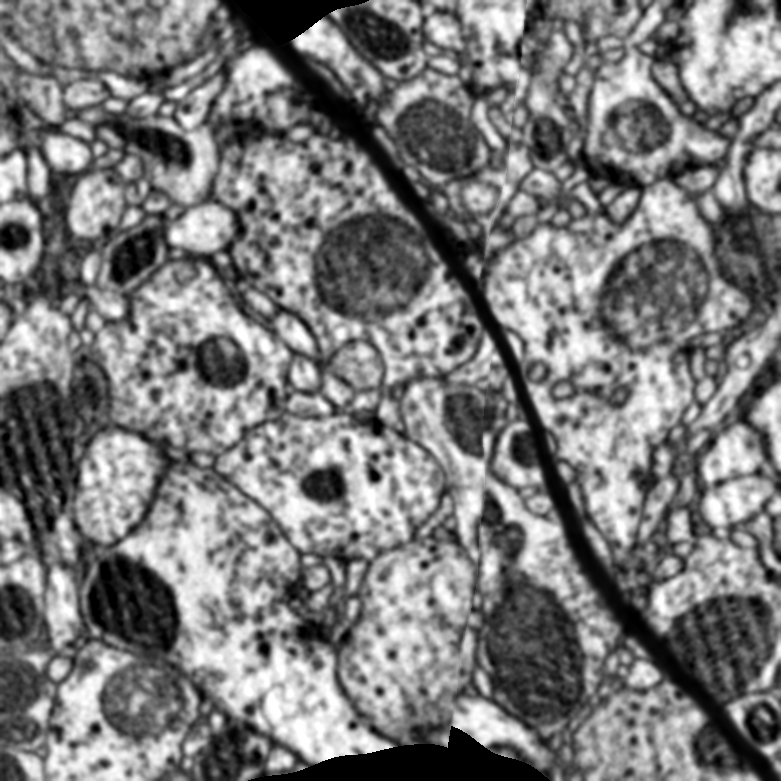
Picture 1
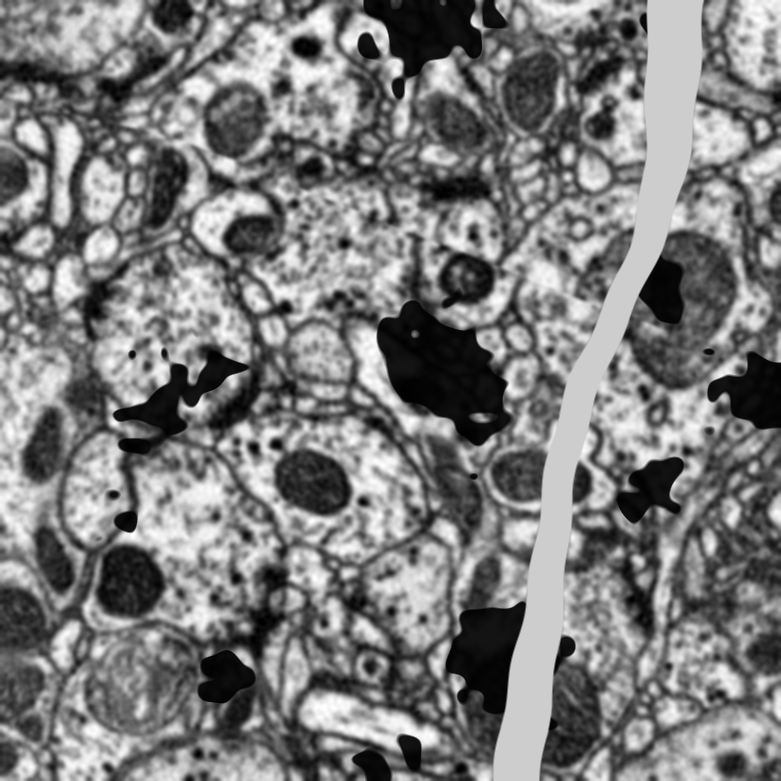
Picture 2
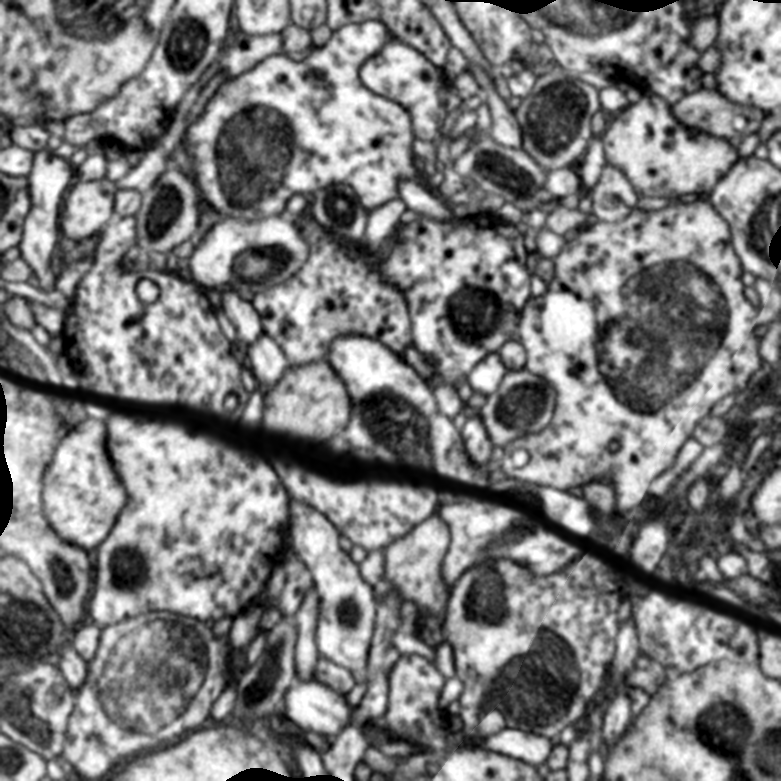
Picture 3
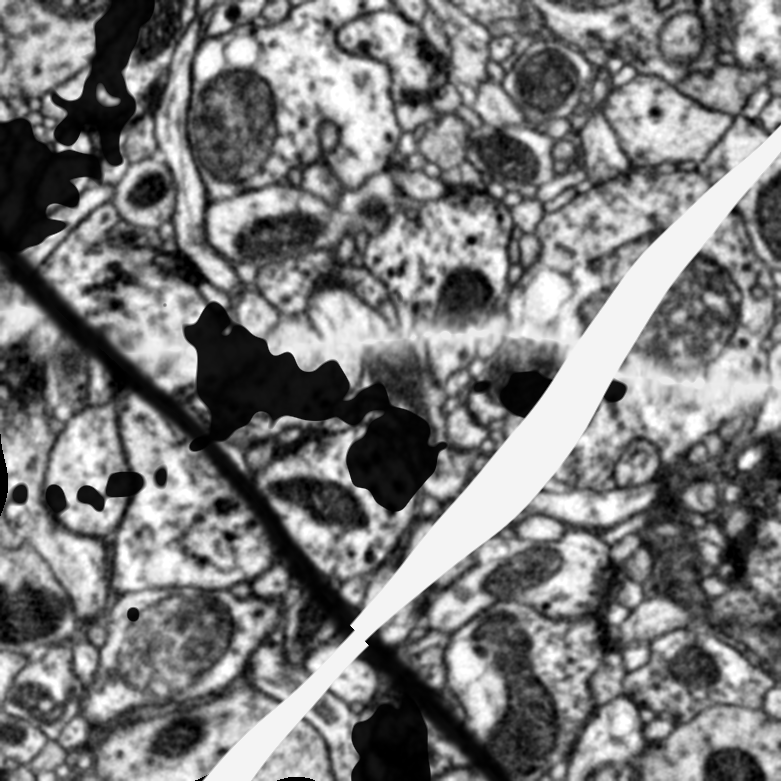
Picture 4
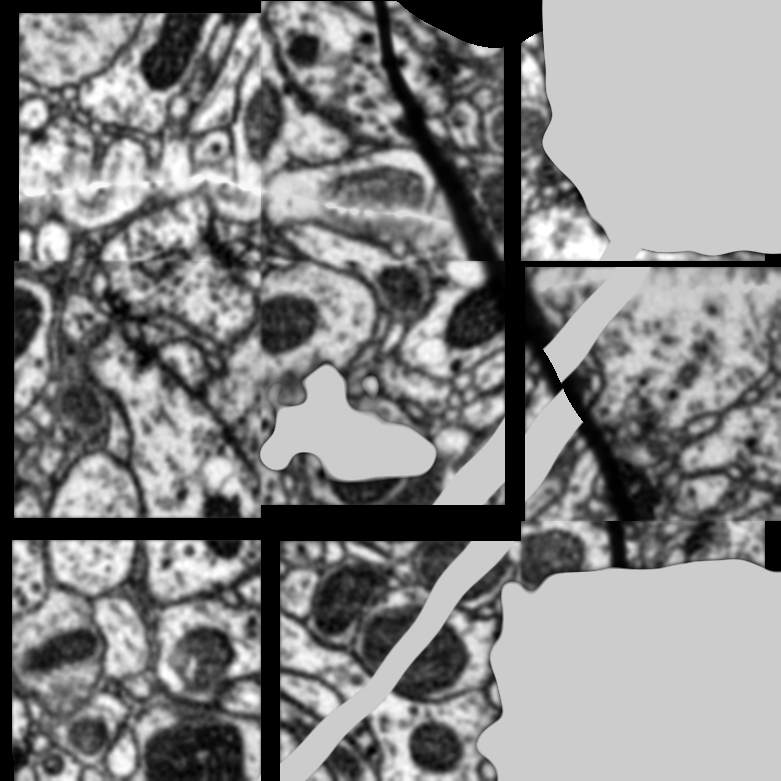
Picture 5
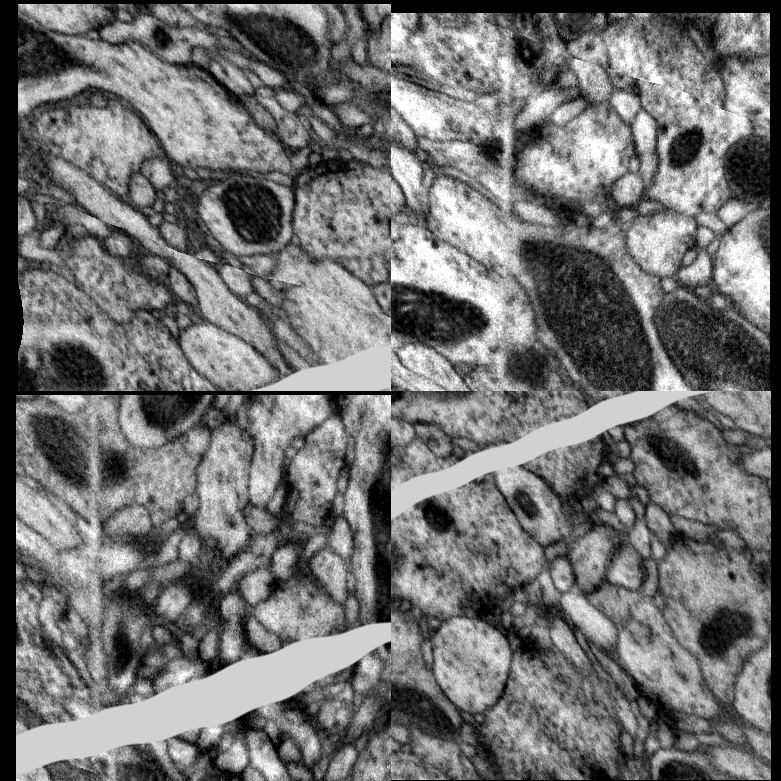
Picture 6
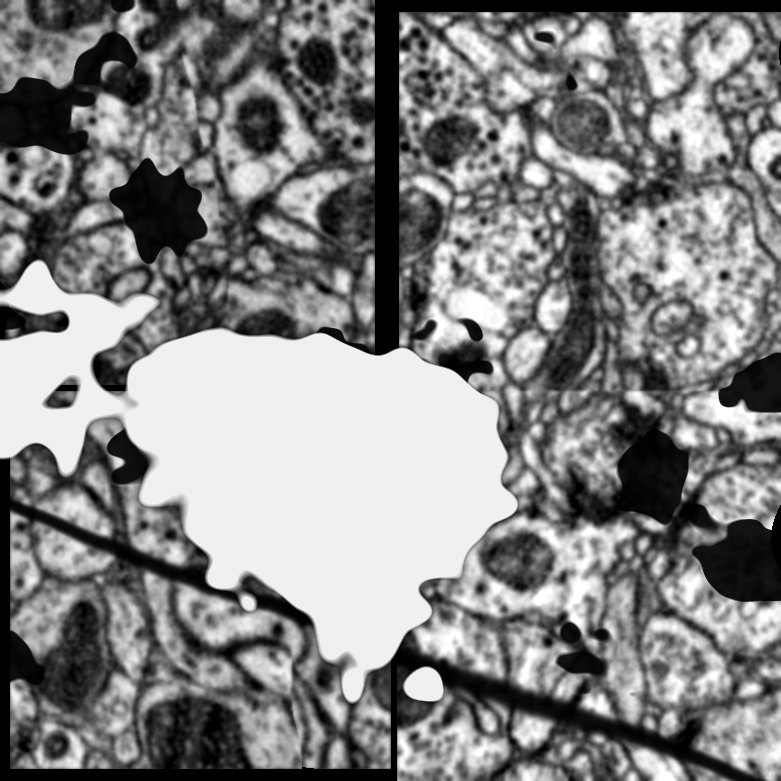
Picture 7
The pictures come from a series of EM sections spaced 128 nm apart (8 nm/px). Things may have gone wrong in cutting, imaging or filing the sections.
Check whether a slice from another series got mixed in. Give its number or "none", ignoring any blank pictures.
6

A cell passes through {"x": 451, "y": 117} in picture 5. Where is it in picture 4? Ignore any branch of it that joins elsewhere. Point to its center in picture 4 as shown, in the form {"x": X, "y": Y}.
{"x": 469, "y": 39}

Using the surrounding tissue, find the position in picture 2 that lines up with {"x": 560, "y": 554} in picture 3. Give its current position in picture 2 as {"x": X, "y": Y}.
{"x": 592, "y": 569}

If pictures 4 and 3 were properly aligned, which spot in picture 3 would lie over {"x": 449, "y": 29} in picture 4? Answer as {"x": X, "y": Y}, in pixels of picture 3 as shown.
{"x": 472, "y": 63}

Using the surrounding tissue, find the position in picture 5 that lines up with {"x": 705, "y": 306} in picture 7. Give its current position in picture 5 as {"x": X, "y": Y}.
{"x": 703, "y": 332}

